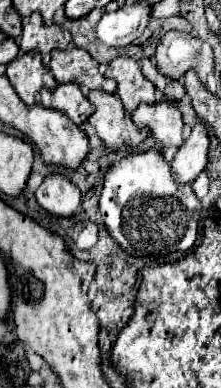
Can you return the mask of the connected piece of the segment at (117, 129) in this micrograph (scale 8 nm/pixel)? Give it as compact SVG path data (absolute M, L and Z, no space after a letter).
M92 90L88 94L88 100L96 106L96 112L88 118L88 122L96 128L96 134L104 146L138 146L147 138L148 128L138 129L134 126L132 116L124 110L116 94Z

